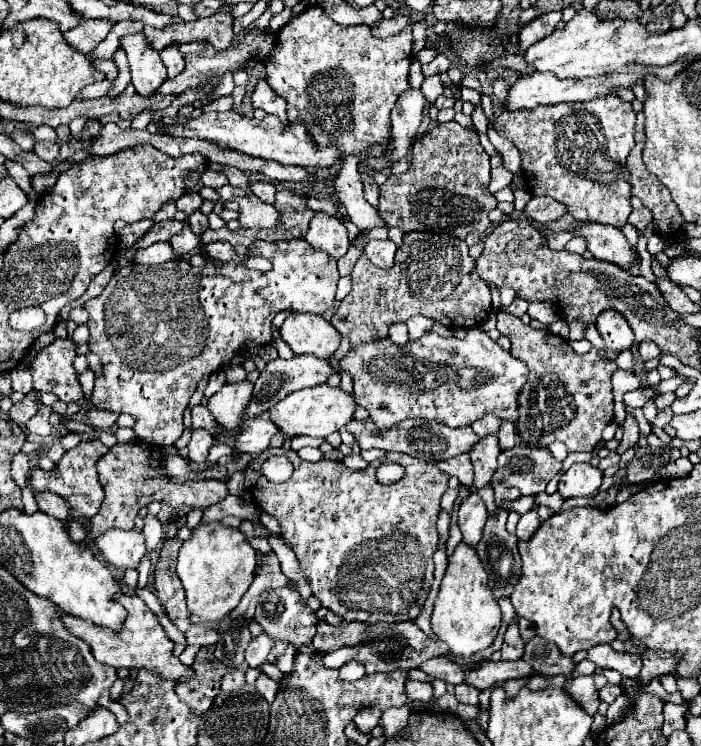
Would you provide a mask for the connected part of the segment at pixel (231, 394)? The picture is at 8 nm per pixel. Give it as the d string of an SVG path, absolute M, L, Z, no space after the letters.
M243 380L239 384L225 384L217 394L209 398L207 408L221 426L225 426L227 430L237 430L241 426L251 394L253 382L249 380Z

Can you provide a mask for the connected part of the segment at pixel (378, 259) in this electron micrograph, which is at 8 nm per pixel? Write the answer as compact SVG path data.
M369 240L363 248L363 254L379 268L391 268L397 246L391 240Z

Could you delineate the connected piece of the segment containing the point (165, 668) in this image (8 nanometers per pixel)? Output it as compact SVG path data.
M125 592L115 594L115 598L127 610L127 618L125 618L121 630L109 630L109 628L97 626L93 622L73 618L69 614L61 614L63 626L67 626L67 630L71 630L71 634L77 634L77 638L83 638L83 642L87 642L91 646L91 652L95 654L97 662L103 662L113 668L135 668L135 670L145 668L145 670L159 674L161 678L175 680L175 682L189 680L191 668L181 664L179 658L173 654L173 642L167 638L163 626L159 624L157 616L147 608L147 604L139 596L125 594Z

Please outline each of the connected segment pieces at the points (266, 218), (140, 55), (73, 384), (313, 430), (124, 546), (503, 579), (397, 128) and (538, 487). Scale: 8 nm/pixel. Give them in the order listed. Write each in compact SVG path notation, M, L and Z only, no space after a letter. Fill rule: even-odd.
M227 184L219 188L219 196L221 200L239 202L239 224L243 228L273 228L279 224L279 212L271 204L261 202L249 190Z
M143 32L123 38L119 48L123 48L129 58L133 86L135 86L137 94L151 96L167 78L159 52L151 48L151 44Z
M57 338L51 346L41 350L41 354L31 362L33 388L39 392L51 392L65 404L75 402L79 404L79 410L87 414L91 410L91 402L83 394L81 384L77 380L73 368L75 356L75 342L71 338Z
M321 384L315 388L291 392L287 398L279 400L269 410L269 418L289 438L295 438L295 436L325 438L331 432L337 432L339 428L343 428L353 418L353 412L355 412L355 400L351 394L345 394L341 388L331 388L327 384Z
M107 530L107 534L99 536L99 538L93 538L93 544L95 544L95 550L97 554L111 566L115 568L137 568L137 564L141 562L143 554L145 554L145 536L143 532L137 532L137 530Z
M497 508L495 512L491 512L483 528L483 538L477 544L477 554L483 558L483 566L491 576L491 588L497 598L511 596L511 590L521 576L517 536L509 534L505 524L505 508Z
M407 90L391 110L391 164L411 154L411 144L421 124L425 98L421 90Z
M515 446L499 454L499 470L493 482L501 480L509 486L517 486L521 494L531 496L545 492L545 486L561 468L561 462L555 460L547 448Z

